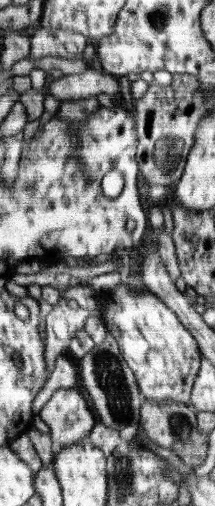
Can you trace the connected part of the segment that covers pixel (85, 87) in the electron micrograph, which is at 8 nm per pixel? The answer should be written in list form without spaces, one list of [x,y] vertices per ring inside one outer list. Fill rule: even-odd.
[[[91,67],[83,74],[63,75],[62,78],[53,80],[51,86],[47,87],[50,87],[51,94],[59,102],[99,97],[99,94],[107,94],[111,100],[119,101],[121,95],[119,80],[116,77]]]

